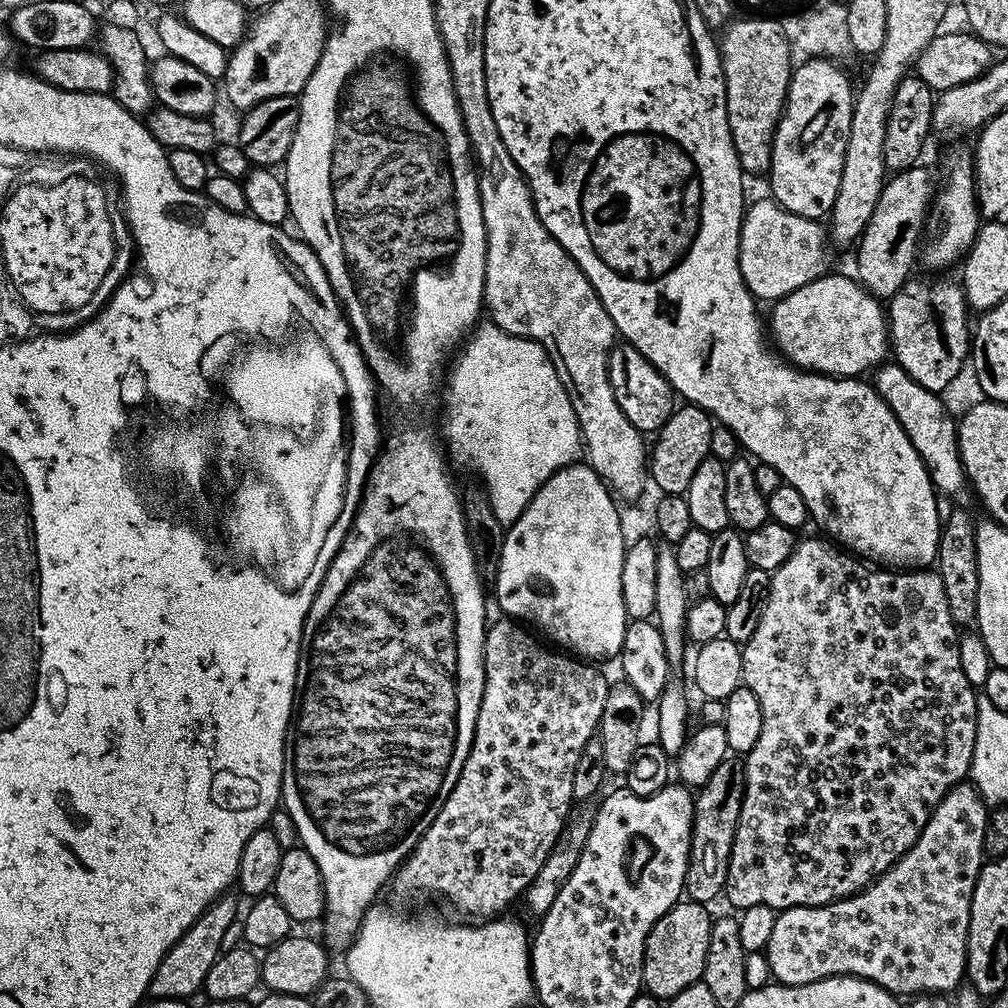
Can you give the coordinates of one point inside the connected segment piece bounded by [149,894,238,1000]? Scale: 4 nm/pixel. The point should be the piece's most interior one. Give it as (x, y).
(182, 972)

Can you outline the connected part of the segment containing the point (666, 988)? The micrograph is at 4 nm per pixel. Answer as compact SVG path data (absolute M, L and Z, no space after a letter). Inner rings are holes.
M688 898L675 904L670 911L662 914L662 918L658 918L658 922L654 922L646 938L642 966L644 975L642 988L647 995L667 1002L682 994L682 990L686 990L691 984L703 981L714 919L713 913L710 914L707 910L703 903L696 903Z

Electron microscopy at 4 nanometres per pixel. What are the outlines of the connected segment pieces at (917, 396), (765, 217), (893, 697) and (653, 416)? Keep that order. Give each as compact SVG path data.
M895 362L882 364L874 375L876 375L876 380L874 379L876 392L894 410L899 424L906 430L907 437L924 460L933 485L938 488L964 485L967 487L970 481L961 462L958 424L954 416L952 418L946 414L941 401L943 399L937 393L919 386L918 382L914 382Z
M772 195L745 205L740 214L736 276L743 289L755 296L757 301L775 302L780 300L797 283L796 271L799 270L800 259L804 256L804 231L806 231L806 225L803 220L798 218L798 214L794 214L785 207L784 203L778 202L778 199Z
M801 539L795 545L790 556L778 566L776 571L771 573L772 581L768 591L768 601L762 610L762 618L758 618L758 630L754 630L752 637L742 646L744 654L742 658L742 670L744 671L742 684L753 692L754 697L758 700L758 706L761 707L761 732L758 734L753 748L747 752L742 760L744 766L744 797L741 802L741 816L738 818L737 832L734 834L733 850L730 854L729 870L726 874L723 890L723 895L728 896L729 902L736 908L776 908L775 910L783 910L785 908L797 908L798 906L822 906L863 892L886 869L897 864L912 849L914 842L922 834L926 822L932 817L932 809L937 808L946 793L952 791L954 785L961 783L972 770L978 692L962 670L958 631L956 632L956 624L952 621L952 608L948 605L950 593L944 589L940 573L936 570L885 570L880 566L869 566L863 559L849 554L843 547L837 546L827 539L824 540L802 541Z
M620 342L608 354L608 377L614 390L614 398L618 398L618 406L622 414L630 418L630 422L641 434L655 434L670 419L674 411L672 404L673 385L666 377L645 358L640 351L627 342Z

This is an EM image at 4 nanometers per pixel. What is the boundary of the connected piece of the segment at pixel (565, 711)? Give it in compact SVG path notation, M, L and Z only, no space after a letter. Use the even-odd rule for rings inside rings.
M500 618L496 625L489 627L484 634L484 697L478 710L476 719L476 733L472 739L472 749L458 774L458 782L454 782L454 790L442 802L434 822L420 835L416 848L404 859L403 864L396 869L390 888L401 892L404 896L441 896L449 900L464 916L480 916L476 918L492 918L503 908L519 901L527 888L534 881L535 876L546 862L551 847L558 839L566 822L568 811L574 803L572 799L572 783L574 782L574 766L578 766L578 758L588 740L593 739L594 729L602 718L602 706L606 706L606 694L609 681L599 672L599 667L589 666L579 659L565 653L553 650L550 652L536 644L536 640L527 632L527 627L521 626L515 619Z

